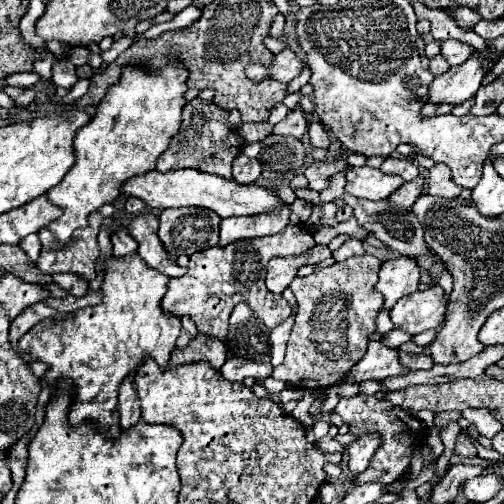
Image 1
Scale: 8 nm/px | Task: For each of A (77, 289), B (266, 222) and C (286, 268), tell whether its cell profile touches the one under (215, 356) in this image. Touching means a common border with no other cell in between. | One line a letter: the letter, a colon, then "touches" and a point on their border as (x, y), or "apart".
A: apart
B: apart
C: apart

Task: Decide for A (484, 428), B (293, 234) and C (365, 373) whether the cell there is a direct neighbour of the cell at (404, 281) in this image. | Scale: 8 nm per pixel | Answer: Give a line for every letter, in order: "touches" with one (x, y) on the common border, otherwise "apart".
A: apart
B: apart
C: apart

